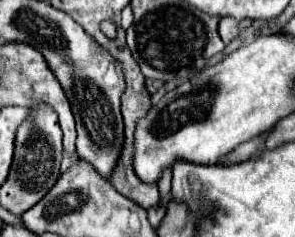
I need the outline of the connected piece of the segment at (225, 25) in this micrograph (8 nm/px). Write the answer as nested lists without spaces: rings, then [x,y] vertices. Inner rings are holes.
[[[225,16],[225,18],[219,20],[219,36],[221,36],[221,40],[225,44],[229,44],[233,38],[237,38],[239,32],[241,32],[241,26],[239,26],[239,22],[235,18]]]

